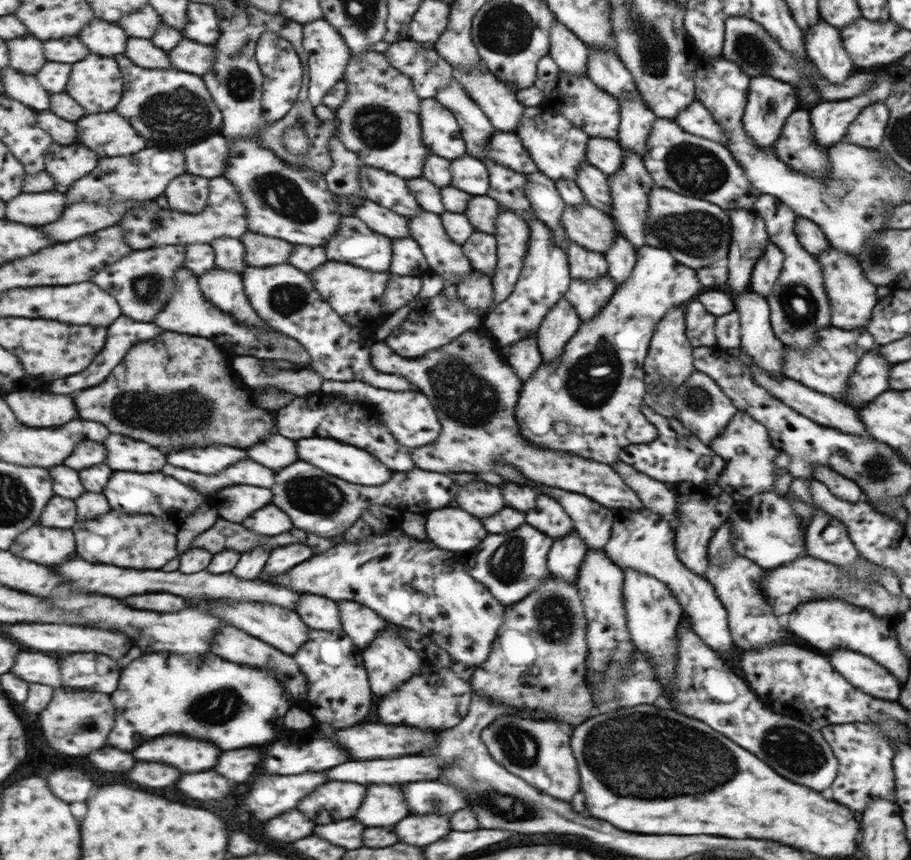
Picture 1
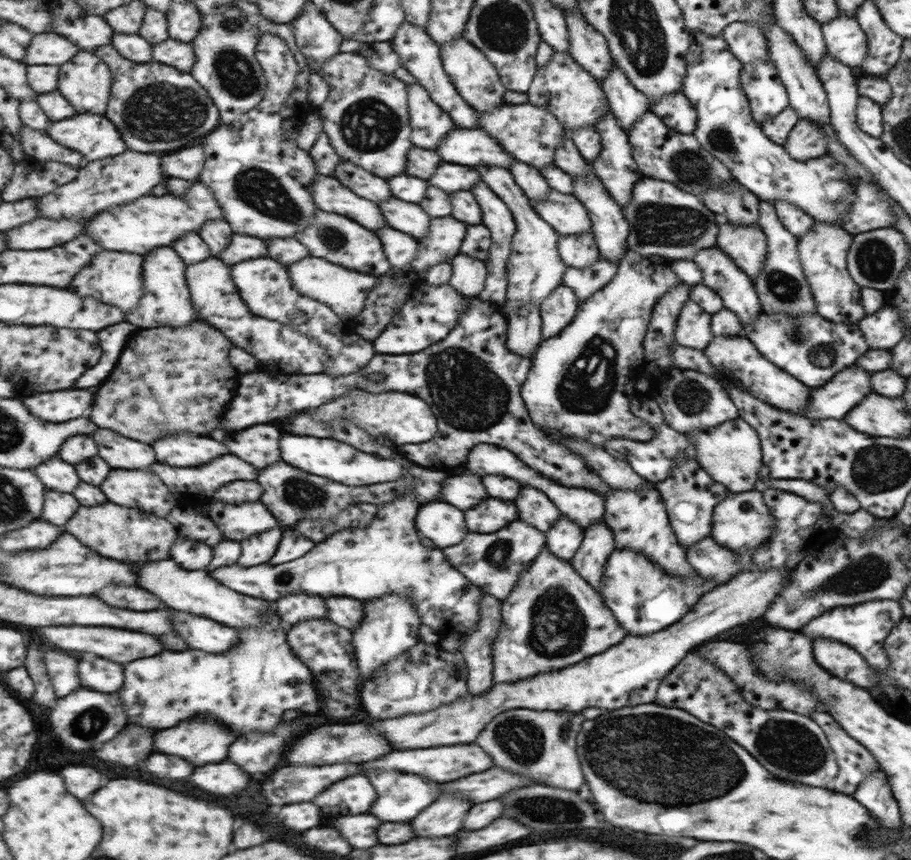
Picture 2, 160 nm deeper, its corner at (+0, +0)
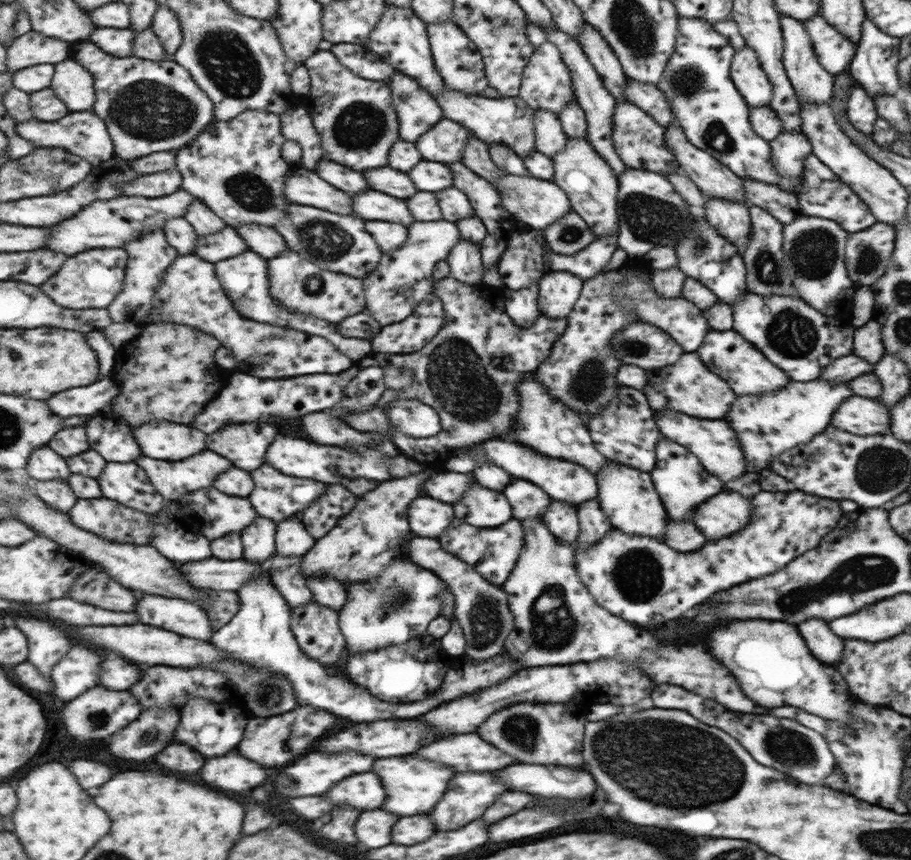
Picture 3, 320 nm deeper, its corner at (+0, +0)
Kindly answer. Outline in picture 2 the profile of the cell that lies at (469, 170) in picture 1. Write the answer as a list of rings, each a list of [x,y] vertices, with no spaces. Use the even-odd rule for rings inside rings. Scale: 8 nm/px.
[[[441,161],[426,181],[428,186],[440,187],[441,190],[452,194],[457,191],[468,191],[477,181],[482,180],[474,166]]]

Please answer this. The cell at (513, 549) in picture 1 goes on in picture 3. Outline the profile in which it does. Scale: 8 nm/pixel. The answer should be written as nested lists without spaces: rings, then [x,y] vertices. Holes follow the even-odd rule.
[[[513,518],[511,522],[507,521],[505,526],[493,528],[475,528],[463,522],[453,522],[453,530],[449,530],[449,534],[441,538],[441,542],[445,542],[448,554],[455,555],[456,558],[474,566],[484,579],[499,587],[511,574],[510,570],[519,558],[519,551],[523,550],[524,534],[519,522],[519,519]]]

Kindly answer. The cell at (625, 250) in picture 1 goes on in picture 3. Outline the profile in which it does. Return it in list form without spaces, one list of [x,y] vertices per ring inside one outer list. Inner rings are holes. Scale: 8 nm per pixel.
[[[567,138],[563,150],[552,156],[555,176],[553,182],[568,195],[572,211],[591,226],[595,237],[609,236],[617,231],[617,181],[612,168],[589,146],[583,138]]]

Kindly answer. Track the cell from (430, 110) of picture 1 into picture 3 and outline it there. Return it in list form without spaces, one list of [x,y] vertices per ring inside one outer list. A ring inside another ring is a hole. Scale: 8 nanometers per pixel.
[[[397,73],[389,76],[387,84],[390,84],[392,88],[392,104],[396,108],[397,116],[399,116],[400,140],[414,144],[444,117],[444,110],[440,104],[437,104],[434,96],[421,88],[415,79]]]

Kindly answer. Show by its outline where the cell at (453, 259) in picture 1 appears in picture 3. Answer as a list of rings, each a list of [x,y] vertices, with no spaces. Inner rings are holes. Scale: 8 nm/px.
[[[369,189],[363,193],[352,193],[353,209],[364,221],[389,221],[405,228],[414,220],[407,211],[405,200],[393,198],[384,192]]]

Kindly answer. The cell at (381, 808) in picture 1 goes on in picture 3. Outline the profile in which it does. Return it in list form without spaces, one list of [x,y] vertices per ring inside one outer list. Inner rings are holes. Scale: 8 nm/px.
[[[415,756],[381,758],[377,760],[377,766],[373,770],[383,778],[383,784],[387,790],[387,800],[385,800],[383,810],[389,810],[391,814],[397,814],[397,816],[413,816],[413,814],[429,812],[443,796],[447,788],[447,780],[454,774],[453,770],[449,770],[447,766],[419,760]]]

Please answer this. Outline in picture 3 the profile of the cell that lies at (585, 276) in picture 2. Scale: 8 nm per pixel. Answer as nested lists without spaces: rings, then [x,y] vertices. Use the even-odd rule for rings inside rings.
[[[613,231],[609,236],[595,237],[593,242],[579,253],[570,255],[551,254],[551,270],[565,271],[577,275],[582,282],[598,274],[611,254],[615,252],[618,231]]]

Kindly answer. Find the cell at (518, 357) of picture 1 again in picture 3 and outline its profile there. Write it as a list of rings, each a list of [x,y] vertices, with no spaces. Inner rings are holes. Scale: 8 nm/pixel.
[[[538,283],[526,286],[524,289],[505,292],[504,310],[518,327],[522,329],[531,326],[531,323],[540,314],[537,308]]]

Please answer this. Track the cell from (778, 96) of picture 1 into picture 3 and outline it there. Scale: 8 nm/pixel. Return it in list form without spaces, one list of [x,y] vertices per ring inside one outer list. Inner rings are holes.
[[[748,46],[735,48],[731,60],[731,76],[736,90],[749,108],[769,107],[773,98],[773,84],[763,70],[756,51]]]

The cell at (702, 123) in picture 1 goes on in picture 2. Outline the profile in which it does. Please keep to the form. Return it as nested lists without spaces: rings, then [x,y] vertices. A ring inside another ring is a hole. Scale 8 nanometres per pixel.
[[[680,92],[665,97],[661,101],[650,102],[649,112],[657,116],[667,128],[677,133],[691,134],[695,130],[697,112]]]

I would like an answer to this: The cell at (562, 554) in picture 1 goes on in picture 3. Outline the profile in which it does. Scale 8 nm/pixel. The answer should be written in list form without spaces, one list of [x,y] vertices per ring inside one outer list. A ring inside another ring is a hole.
[[[550,499],[541,518],[544,525],[552,531],[552,535],[559,542],[573,546],[578,535],[578,520],[572,504]]]

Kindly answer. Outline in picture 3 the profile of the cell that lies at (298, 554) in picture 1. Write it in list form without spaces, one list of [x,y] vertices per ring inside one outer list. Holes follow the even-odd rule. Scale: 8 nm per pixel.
[[[286,518],[278,522],[276,534],[277,554],[283,558],[305,556],[315,546],[318,539],[307,530],[301,518]]]

